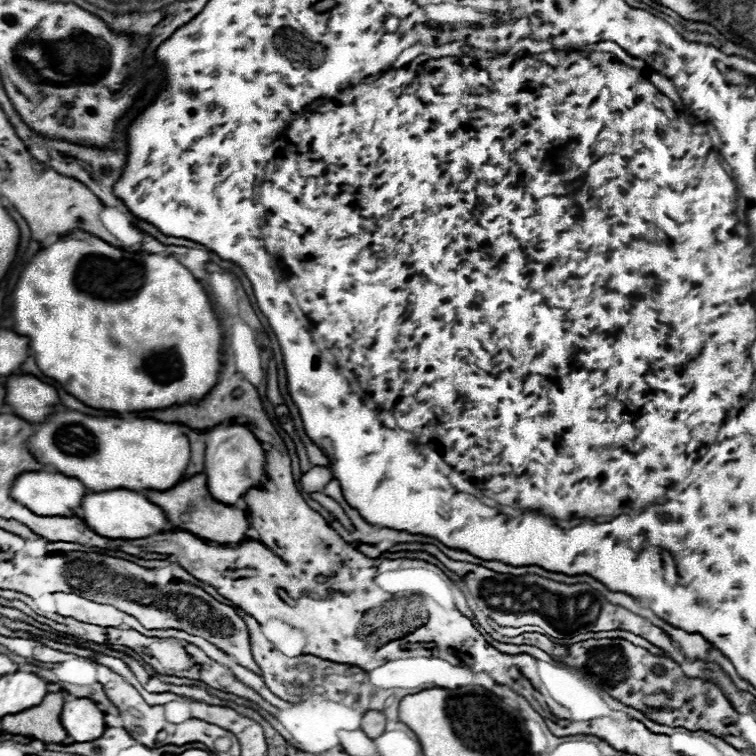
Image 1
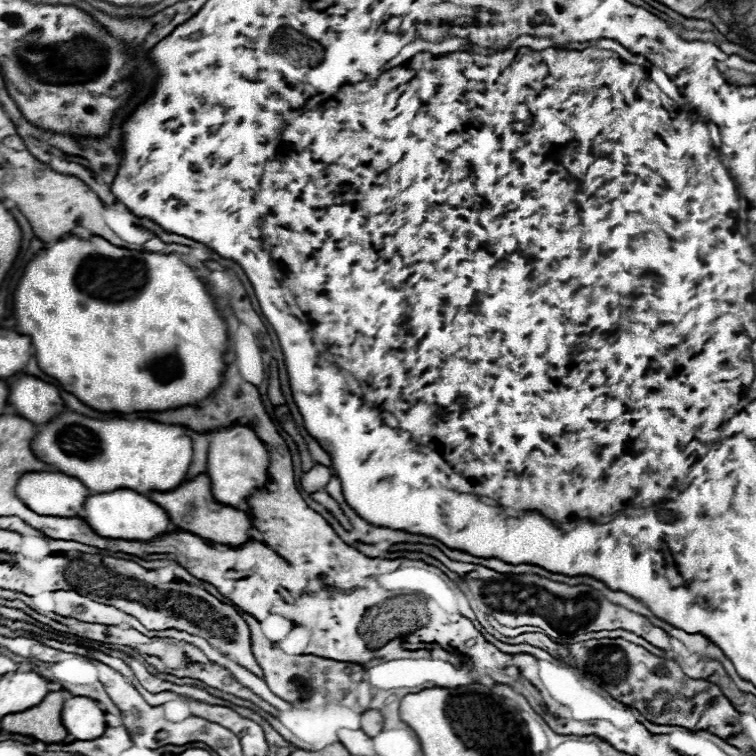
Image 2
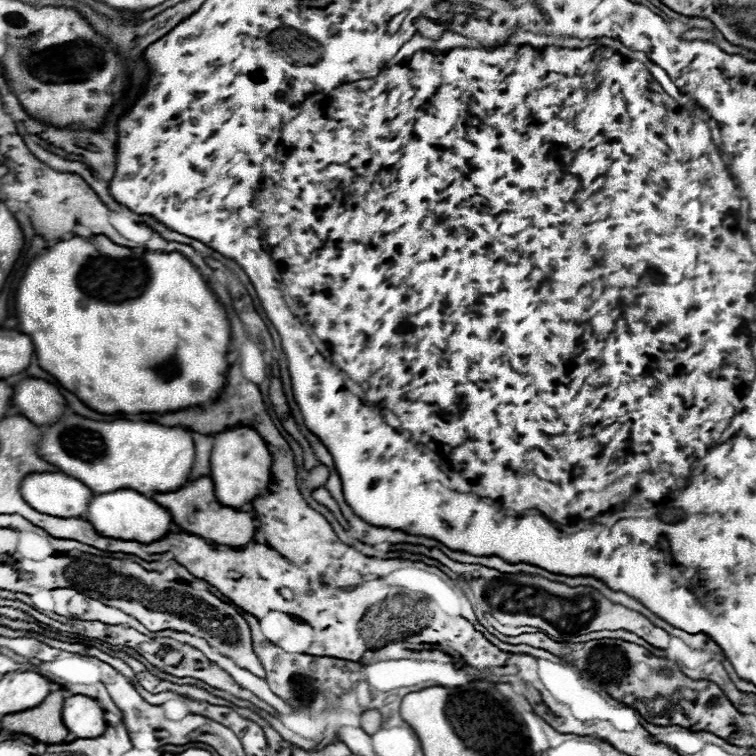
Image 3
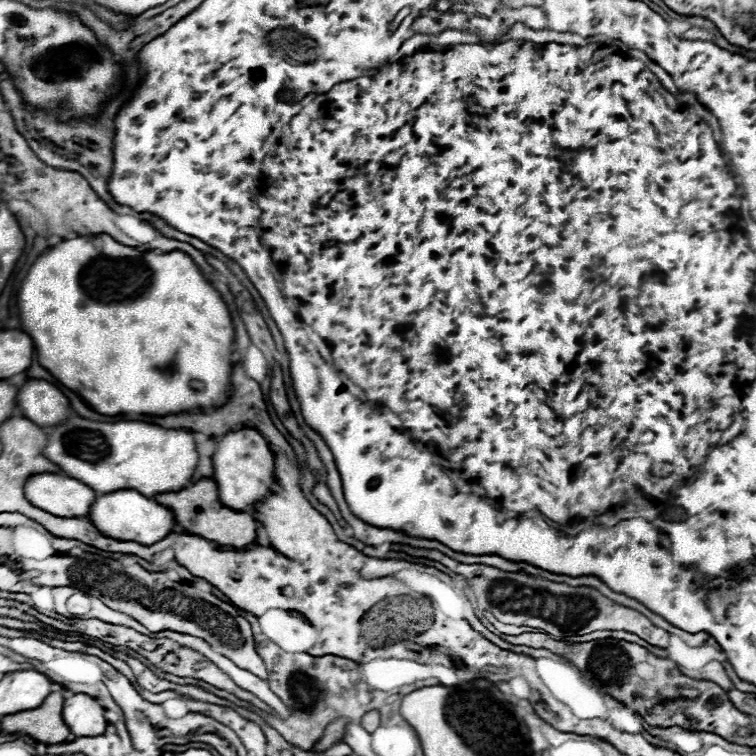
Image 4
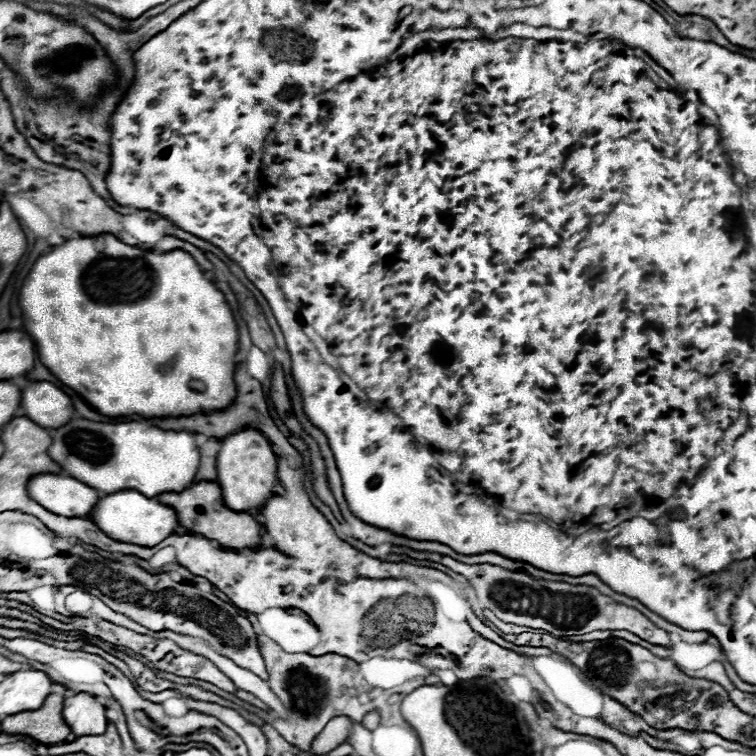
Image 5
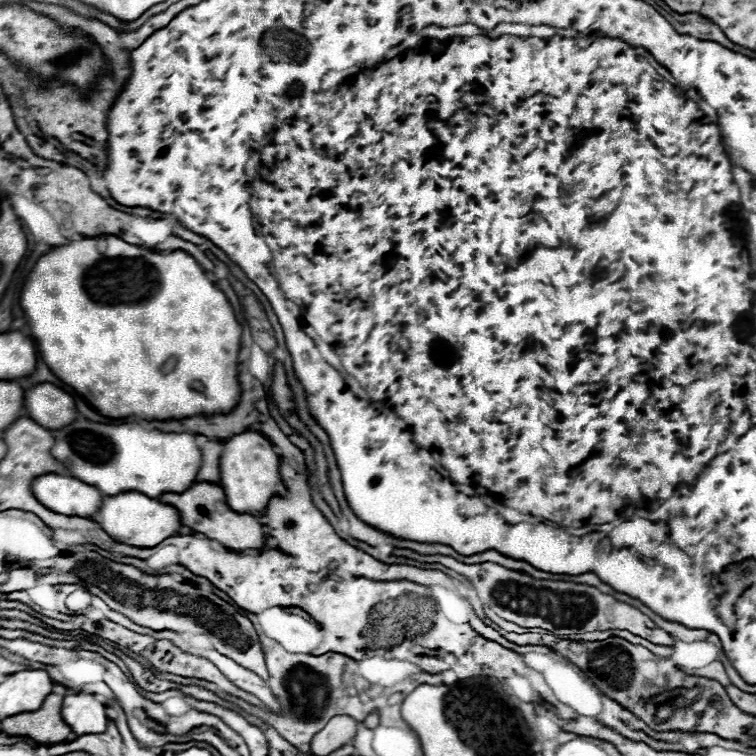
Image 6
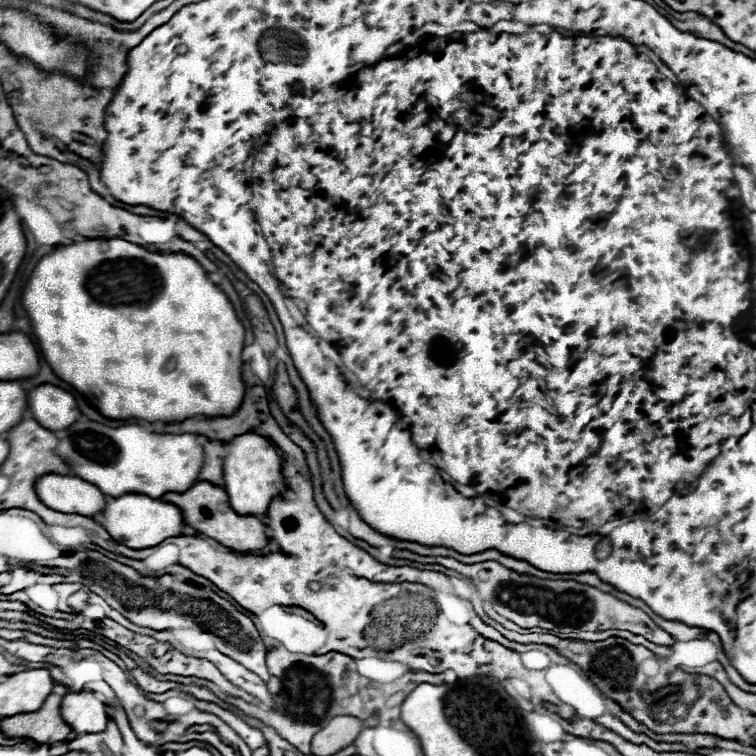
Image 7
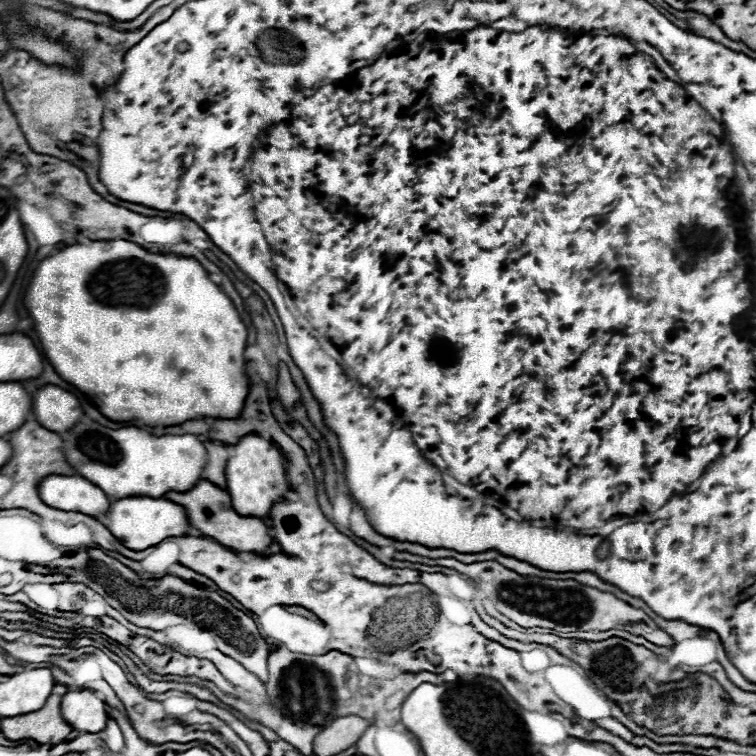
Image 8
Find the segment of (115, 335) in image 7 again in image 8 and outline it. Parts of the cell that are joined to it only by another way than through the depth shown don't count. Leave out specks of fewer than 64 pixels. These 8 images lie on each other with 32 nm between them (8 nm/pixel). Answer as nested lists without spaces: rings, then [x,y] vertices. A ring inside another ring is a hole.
[[[96,240],[92,244],[74,244],[58,250],[56,254],[44,258],[34,272],[32,284],[26,292],[24,304],[34,318],[34,330],[42,344],[46,360],[54,366],[54,370],[70,384],[74,384],[80,392],[88,394],[94,406],[114,422],[142,422],[146,426],[164,426],[164,424],[182,424],[184,420],[196,420],[198,416],[240,416],[244,410],[244,400],[250,390],[250,380],[246,376],[246,338],[248,330],[242,322],[232,300],[214,284],[208,272],[200,262],[186,256],[176,254],[150,254],[142,246],[128,240]]]

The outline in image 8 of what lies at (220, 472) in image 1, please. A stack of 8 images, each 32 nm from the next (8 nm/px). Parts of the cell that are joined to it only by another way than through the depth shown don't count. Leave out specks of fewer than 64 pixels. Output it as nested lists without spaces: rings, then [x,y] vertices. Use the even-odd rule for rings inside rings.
[[[254,434],[244,436],[238,444],[230,446],[230,458],[226,464],[226,490],[232,498],[232,508],[242,516],[266,518],[272,506],[284,500],[286,494],[292,490],[286,478],[284,462],[286,458],[272,442]]]

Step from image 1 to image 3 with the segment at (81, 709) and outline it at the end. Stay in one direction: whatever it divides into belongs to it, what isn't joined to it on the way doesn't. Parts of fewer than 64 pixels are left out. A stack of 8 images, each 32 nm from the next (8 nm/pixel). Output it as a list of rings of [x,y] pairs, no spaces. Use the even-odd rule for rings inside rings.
[[[76,694],[64,700],[62,722],[76,738],[96,738],[102,736],[108,722],[104,720],[104,710],[90,696]]]

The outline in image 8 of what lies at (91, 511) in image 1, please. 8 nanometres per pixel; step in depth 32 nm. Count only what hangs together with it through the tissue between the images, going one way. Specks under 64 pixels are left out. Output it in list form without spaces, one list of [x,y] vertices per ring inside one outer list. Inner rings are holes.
[[[118,498],[110,500],[110,512],[98,518],[126,548],[130,550],[144,550],[168,536],[184,536],[188,534],[188,516],[184,506],[166,500],[166,498]]]

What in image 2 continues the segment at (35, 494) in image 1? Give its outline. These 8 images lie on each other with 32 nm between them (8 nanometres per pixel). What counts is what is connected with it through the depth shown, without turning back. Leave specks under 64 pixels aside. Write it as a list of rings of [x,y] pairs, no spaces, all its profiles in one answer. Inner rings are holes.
[[[28,472],[20,478],[16,494],[20,500],[38,514],[46,516],[80,516],[88,488],[62,472]]]

